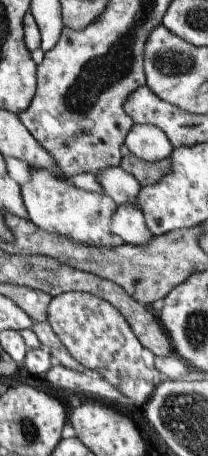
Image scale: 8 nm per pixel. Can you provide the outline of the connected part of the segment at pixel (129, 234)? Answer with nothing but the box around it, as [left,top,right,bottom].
[96,166,154,246]

